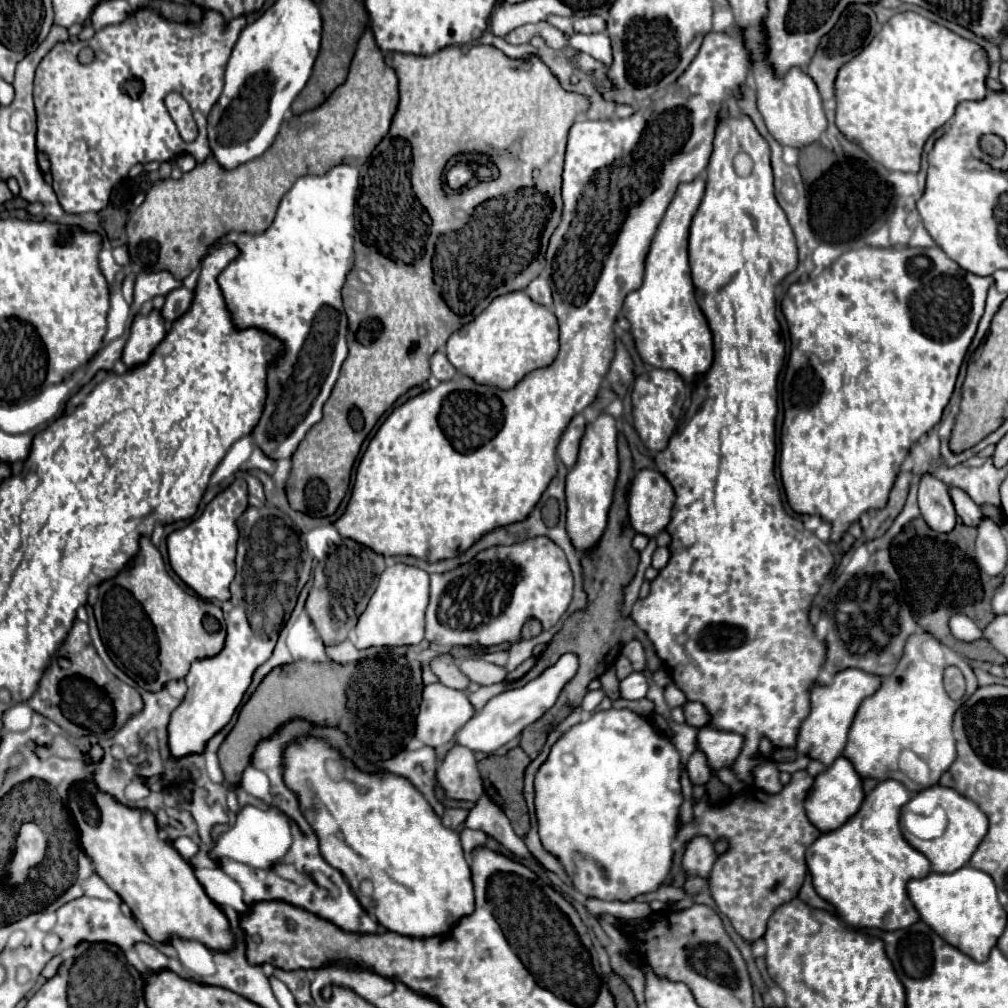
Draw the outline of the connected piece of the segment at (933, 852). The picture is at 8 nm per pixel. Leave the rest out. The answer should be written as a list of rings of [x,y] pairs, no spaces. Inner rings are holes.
[[[939,784],[937,786],[931,786],[931,788],[925,788],[919,794],[915,794],[905,804],[905,810],[911,810],[911,812],[917,812],[917,814],[927,814],[927,812],[933,812],[933,808],[937,808],[937,806],[941,806],[947,812],[947,820],[949,820],[947,822],[947,830],[945,830],[945,834],[941,838],[921,840],[921,838],[913,836],[907,830],[903,830],[903,838],[915,850],[919,850],[923,856],[927,856],[927,860],[931,862],[931,870],[933,872],[941,872],[941,874],[943,872],[955,872],[955,870],[963,868],[969,862],[969,858],[977,850],[979,842],[987,834],[987,816],[979,810],[979,806],[975,806],[975,802],[971,802],[965,796],[961,796],[953,788],[945,788],[945,786],[939,786]]]

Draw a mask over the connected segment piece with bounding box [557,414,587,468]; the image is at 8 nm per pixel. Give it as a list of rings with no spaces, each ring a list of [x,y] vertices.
[[[577,414],[577,416],[569,422],[565,434],[561,436],[561,442],[559,442],[559,446],[557,446],[557,456],[559,456],[559,460],[561,460],[567,468],[571,468],[571,466],[575,464],[575,460],[577,460],[577,452],[579,452],[581,438],[583,438],[583,434],[585,434],[585,426],[587,426],[587,422],[585,422],[583,414]]]

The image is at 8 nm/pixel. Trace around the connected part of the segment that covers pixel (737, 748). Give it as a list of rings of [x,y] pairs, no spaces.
[[[703,726],[697,732],[697,748],[707,754],[707,764],[717,772],[721,768],[733,766],[741,752],[743,738],[735,732],[721,732],[709,726]]]

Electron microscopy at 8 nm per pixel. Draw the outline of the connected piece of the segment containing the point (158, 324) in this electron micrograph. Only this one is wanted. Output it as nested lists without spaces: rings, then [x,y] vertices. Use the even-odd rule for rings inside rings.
[[[159,310],[149,314],[137,314],[131,324],[131,334],[123,350],[123,362],[127,368],[147,362],[157,344],[165,338],[165,322]]]

